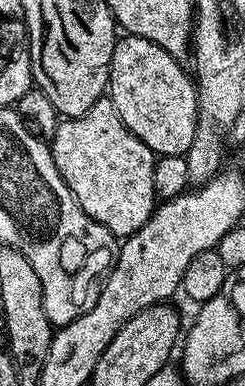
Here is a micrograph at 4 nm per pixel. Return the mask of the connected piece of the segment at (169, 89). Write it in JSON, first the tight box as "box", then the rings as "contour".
{"box":[108,35,198,155],"contour":[[[122,35],[114,42],[108,96],[116,107],[126,128],[132,130],[155,155],[184,155],[192,147],[192,135],[196,135],[198,122],[198,91],[191,74],[184,70],[183,62],[178,61],[164,47],[156,47],[148,39]]]}

